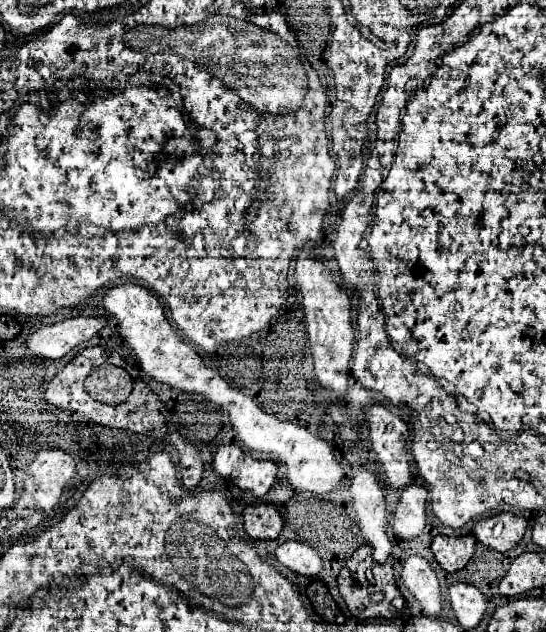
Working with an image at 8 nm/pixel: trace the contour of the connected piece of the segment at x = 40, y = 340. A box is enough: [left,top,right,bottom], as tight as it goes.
[25,317,105,359]

